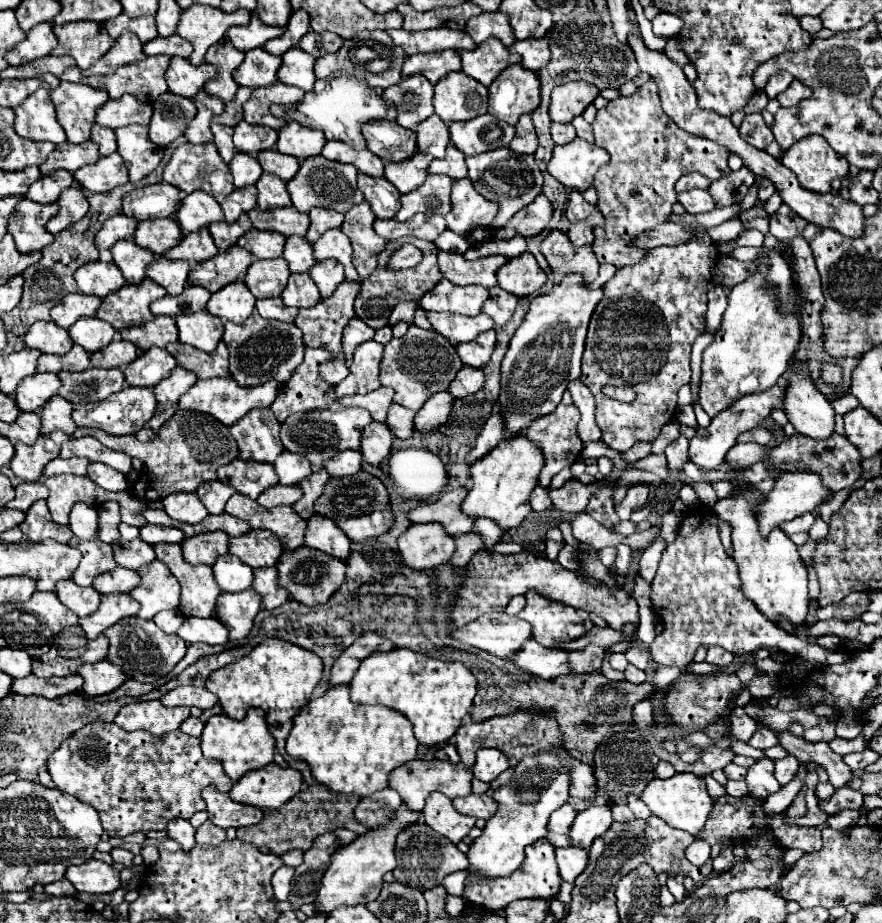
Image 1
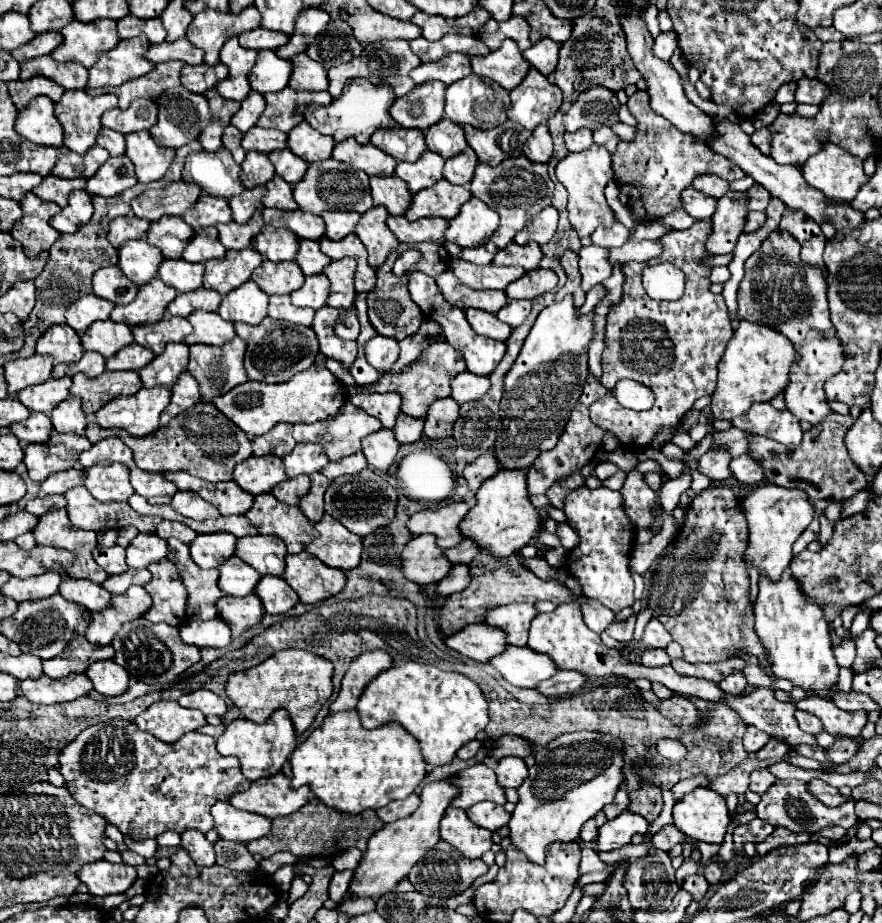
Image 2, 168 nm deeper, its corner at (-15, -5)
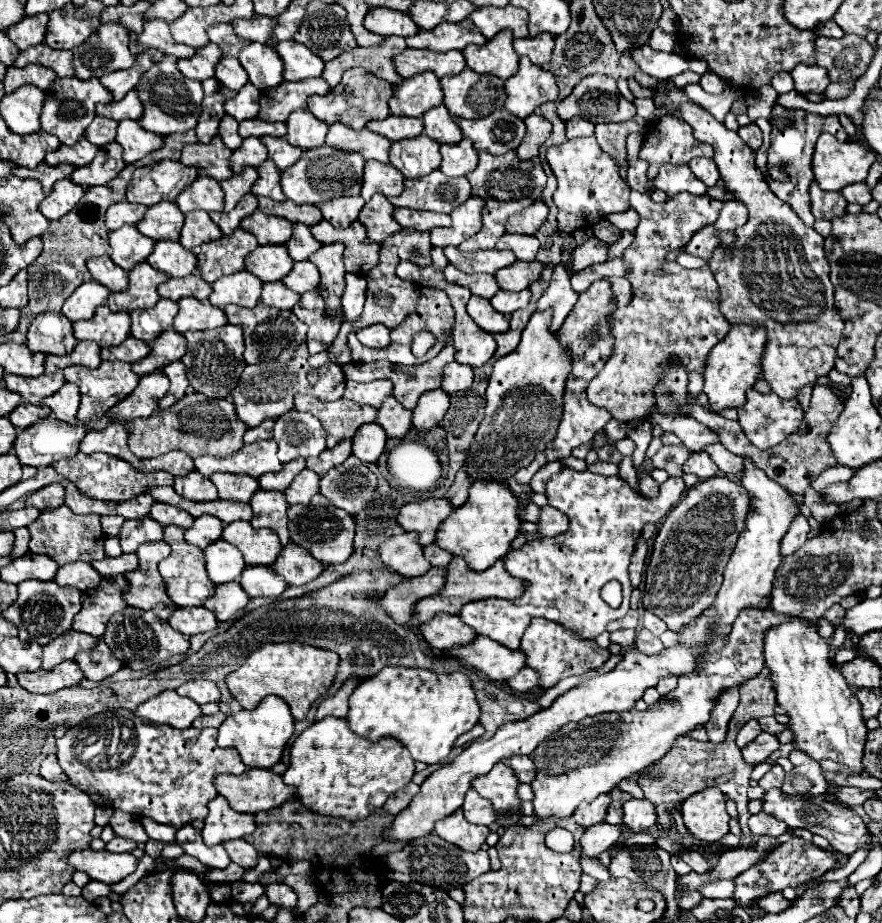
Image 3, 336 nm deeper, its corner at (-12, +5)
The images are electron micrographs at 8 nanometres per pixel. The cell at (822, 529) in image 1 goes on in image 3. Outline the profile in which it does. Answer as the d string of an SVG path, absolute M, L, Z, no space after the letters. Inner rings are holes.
M836 465L836 467L832 467L832 469L826 469L826 471L812 483L812 487L814 487L818 493L824 493L828 485L848 481L852 475L854 475L854 469L844 467L844 465Z

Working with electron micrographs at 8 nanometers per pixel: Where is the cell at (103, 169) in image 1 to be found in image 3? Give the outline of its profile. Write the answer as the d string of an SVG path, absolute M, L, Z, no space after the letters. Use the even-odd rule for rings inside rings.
M112 141L110 145L102 147L98 151L98 155L94 157L94 161L86 167L78 167L72 173L72 181L82 185L82 187L92 187L92 185L106 185L110 183L122 169L126 167L124 159L122 159L122 149L116 141Z

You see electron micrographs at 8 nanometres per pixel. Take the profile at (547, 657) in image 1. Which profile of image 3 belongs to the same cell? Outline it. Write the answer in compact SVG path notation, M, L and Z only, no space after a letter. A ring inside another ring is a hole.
M478 635L472 645L450 649L446 653L470 667L476 667L492 683L504 683L526 667L526 655L520 649L508 649L484 635Z

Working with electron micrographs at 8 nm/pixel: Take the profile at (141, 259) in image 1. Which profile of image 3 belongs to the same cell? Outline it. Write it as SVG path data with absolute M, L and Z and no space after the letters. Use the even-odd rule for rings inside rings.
M128 225L110 233L112 261L120 265L124 271L132 271L138 263L144 263L154 249L154 241L144 237L136 227Z

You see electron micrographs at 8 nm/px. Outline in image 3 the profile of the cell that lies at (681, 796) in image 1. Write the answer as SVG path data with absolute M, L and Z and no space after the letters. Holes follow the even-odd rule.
M708 787L682 801L682 817L688 831L704 843L718 843L728 833L726 797L720 789Z

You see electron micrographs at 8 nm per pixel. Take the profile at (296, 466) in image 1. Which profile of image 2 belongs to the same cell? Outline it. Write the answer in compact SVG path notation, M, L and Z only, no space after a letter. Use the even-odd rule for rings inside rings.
M297 443L287 455L283 455L285 473L289 477L297 477L301 473L311 475L315 471L321 471L329 463L323 447L319 443Z

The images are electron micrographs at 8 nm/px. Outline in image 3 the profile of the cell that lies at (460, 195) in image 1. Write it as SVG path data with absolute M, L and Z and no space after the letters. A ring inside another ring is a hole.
M470 197L464 201L464 205L458 205L450 217L452 227L438 227L432 229L432 245L434 247L448 247L448 245L460 245L474 233L482 229L482 211L484 211L484 199L482 197Z

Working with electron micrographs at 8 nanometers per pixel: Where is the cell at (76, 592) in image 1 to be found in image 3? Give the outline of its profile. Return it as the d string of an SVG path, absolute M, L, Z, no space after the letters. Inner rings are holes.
M72 563L72 565L64 565L58 569L54 581L58 585L72 585L80 591L88 591L88 589L96 589L96 585L100 585L102 577L100 573L96 573L92 569L90 563Z

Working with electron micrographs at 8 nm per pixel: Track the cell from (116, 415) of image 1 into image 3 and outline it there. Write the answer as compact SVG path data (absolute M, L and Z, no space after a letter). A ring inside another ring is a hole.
M162 371L150 373L148 377L140 379L138 387L130 395L126 395L108 411L108 417L112 421L148 419L158 409L158 401L164 397L168 389L170 381Z

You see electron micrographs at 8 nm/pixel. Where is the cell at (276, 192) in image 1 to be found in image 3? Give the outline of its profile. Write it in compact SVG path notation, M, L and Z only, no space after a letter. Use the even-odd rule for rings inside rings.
M266 159L256 171L258 171L258 181L252 187L252 193L256 197L270 197L274 201L284 201L286 195L280 187L280 169L276 169L276 165L272 165L270 159Z

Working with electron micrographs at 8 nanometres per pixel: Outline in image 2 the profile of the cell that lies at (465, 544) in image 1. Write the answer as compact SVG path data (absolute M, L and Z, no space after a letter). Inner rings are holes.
M453 565L451 575L437 583L435 595L449 597L449 595L453 595L457 591L463 591L467 587L467 583L469 583L469 567L467 565Z

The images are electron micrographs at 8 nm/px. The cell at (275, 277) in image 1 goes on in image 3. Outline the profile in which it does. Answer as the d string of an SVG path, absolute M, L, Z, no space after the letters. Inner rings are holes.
M284 245L258 247L246 257L246 269L254 273L260 281L282 281L294 267L294 259L288 255Z

